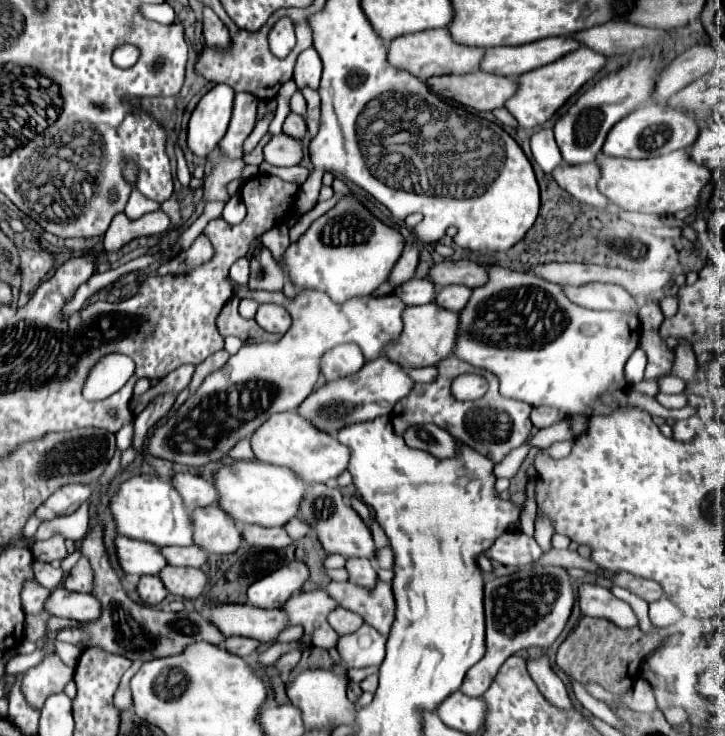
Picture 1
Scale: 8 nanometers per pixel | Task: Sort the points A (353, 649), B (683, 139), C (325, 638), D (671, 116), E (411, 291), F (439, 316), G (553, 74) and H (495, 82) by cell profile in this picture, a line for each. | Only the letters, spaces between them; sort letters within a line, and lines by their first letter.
A
B D
C
E
F
G
H

